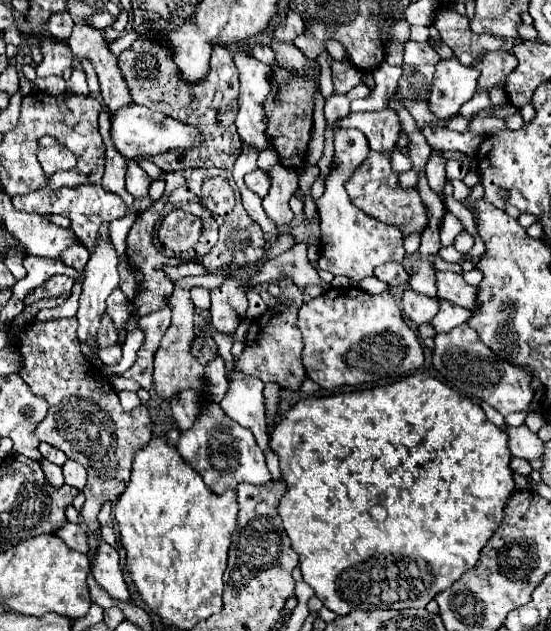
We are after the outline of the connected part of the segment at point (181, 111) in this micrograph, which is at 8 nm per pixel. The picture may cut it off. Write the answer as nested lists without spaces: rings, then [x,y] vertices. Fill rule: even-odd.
[[[144,35],[136,39],[130,49],[120,53],[118,67],[122,71],[122,77],[126,79],[126,85],[130,87],[130,97],[134,103],[144,105],[152,111],[160,111],[170,115],[172,119],[178,119],[180,123],[192,125],[202,135],[200,145],[190,147],[190,153],[186,149],[182,151],[166,151],[162,155],[140,155],[136,161],[150,159],[154,161],[164,173],[178,171],[178,169],[192,169],[192,167],[218,167],[218,169],[230,169],[234,167],[240,151],[242,151],[242,139],[234,127],[234,119],[238,113],[238,71],[232,61],[232,53],[226,47],[214,47],[214,55],[210,59],[210,71],[202,83],[182,83],[178,79],[178,71],[174,67],[174,55],[170,55],[170,47],[162,43],[162,39],[154,39],[150,35]]]

